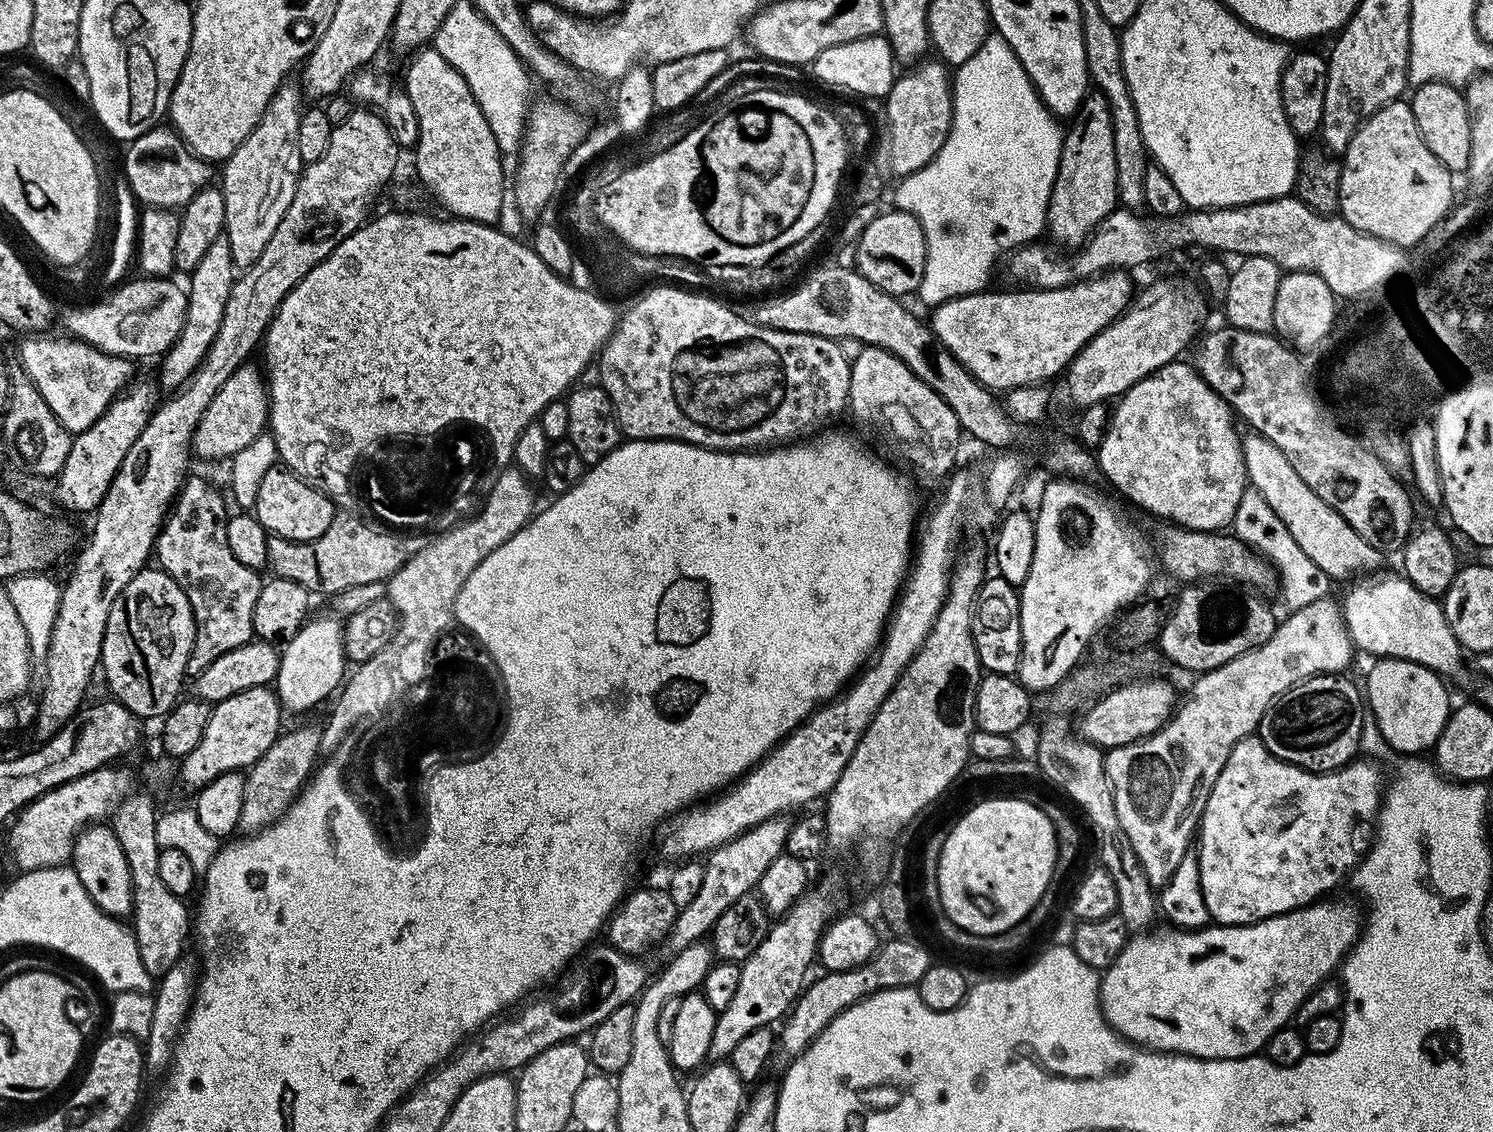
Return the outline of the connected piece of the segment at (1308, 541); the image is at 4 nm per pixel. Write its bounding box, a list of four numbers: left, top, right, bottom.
[1242,434,1382,582]

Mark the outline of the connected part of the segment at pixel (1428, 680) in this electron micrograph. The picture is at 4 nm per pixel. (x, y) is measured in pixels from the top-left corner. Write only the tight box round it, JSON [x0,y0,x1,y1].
[1366,658,1450,754]

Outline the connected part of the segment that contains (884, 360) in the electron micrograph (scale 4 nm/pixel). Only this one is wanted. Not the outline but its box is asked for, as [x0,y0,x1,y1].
[848,346,962,484]

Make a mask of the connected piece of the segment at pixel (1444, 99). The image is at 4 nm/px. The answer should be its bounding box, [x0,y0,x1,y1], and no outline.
[1410,82,1470,173]

